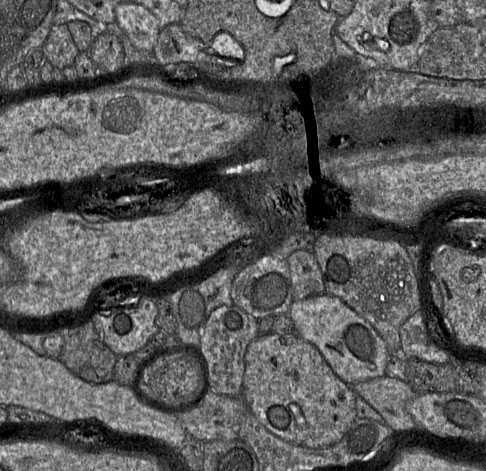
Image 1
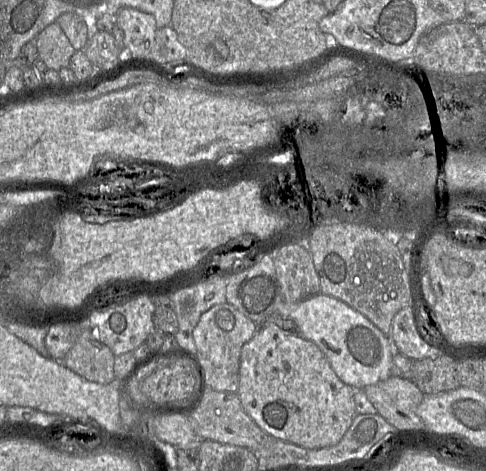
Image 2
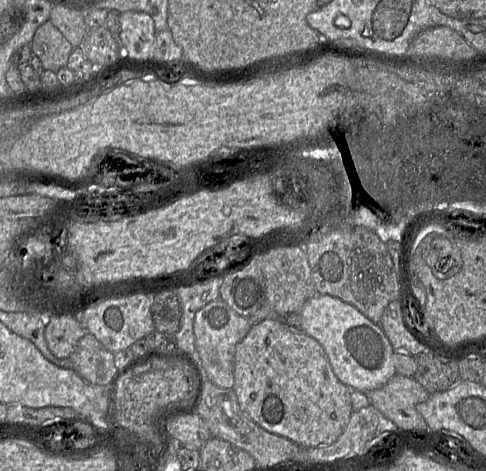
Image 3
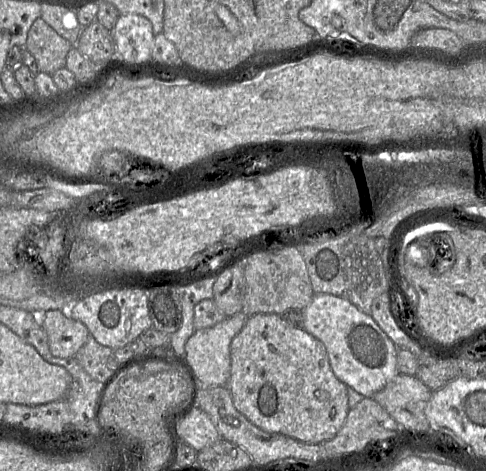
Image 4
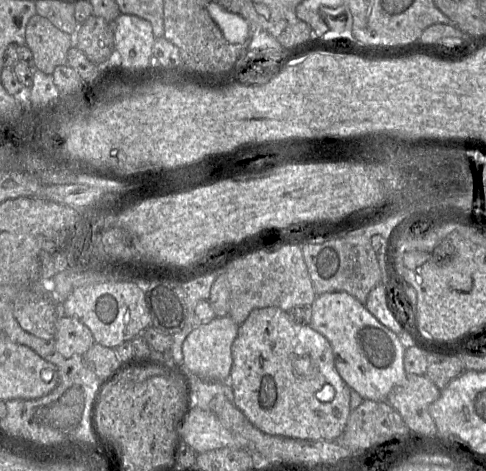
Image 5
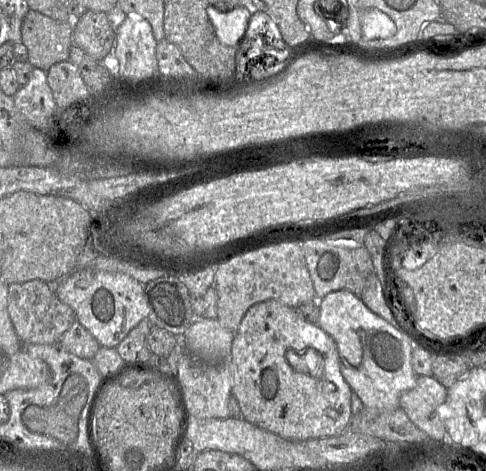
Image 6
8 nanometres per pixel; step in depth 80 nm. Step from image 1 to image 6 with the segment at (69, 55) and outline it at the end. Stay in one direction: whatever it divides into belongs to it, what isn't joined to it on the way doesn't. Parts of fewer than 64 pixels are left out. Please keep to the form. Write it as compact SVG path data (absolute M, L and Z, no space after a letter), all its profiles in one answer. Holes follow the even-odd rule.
M30 9L21 26L21 43L27 48L28 62L47 72L55 63L68 60L72 32L73 21L58 22Z

